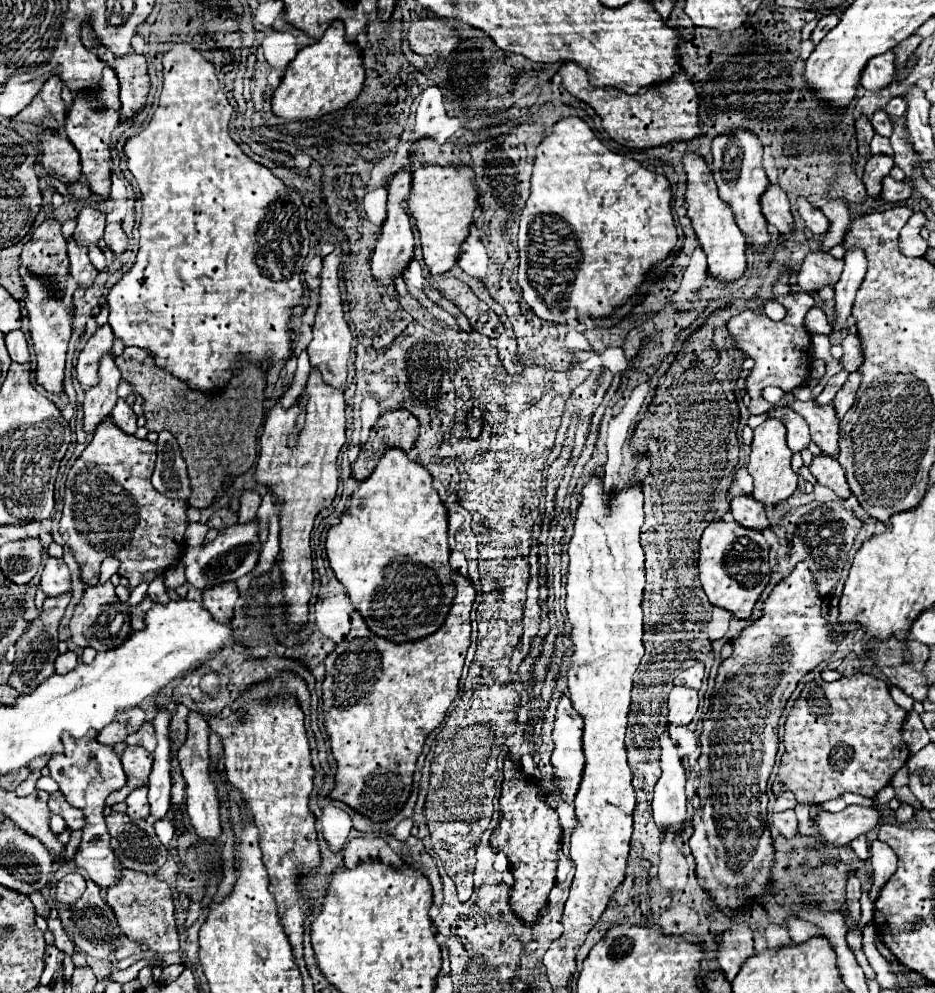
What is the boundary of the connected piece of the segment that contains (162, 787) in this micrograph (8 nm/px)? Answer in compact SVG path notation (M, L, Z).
M160 711L154 717L154 727L156 727L156 739L158 739L158 747L154 751L154 767L150 773L150 791L148 791L148 803L150 803L150 819L158 821L164 819L168 809L170 809L170 785L172 785L172 777L170 777L170 735L168 735L168 723L170 721L170 713Z

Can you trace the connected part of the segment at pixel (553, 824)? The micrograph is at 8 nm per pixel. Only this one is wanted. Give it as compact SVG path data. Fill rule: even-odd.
M510 759L504 761L500 813L502 815L498 819L498 827L492 831L490 843L510 861L510 871L514 875L514 885L510 889L512 911L522 921L526 921L526 925L532 925L538 921L540 909L546 905L548 893L556 883L556 865L562 837L558 813L548 807L544 797L538 795L536 783L528 781Z

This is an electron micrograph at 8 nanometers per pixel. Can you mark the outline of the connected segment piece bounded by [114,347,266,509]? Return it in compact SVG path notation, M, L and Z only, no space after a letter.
M126 347L120 357L114 359L122 373L122 379L132 385L134 395L144 399L144 417L148 419L148 431L170 431L180 443L184 461L188 465L192 495L188 503L196 509L204 509L212 503L214 495L222 491L222 481L228 477L238 477L254 465L254 449L258 445L258 427L264 421L264 387L266 373L250 363L232 377L228 385L218 395L206 395L192 391L186 383L170 377L164 369L158 369L152 357L144 349Z

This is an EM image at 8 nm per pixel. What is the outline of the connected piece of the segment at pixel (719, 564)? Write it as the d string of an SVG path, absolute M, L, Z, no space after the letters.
M714 521L710 523L700 539L700 559L698 559L698 579L714 607L730 611L736 619L748 619L752 615L754 603L760 599L764 587L770 581L768 563L768 543L762 533L750 531L736 521Z

